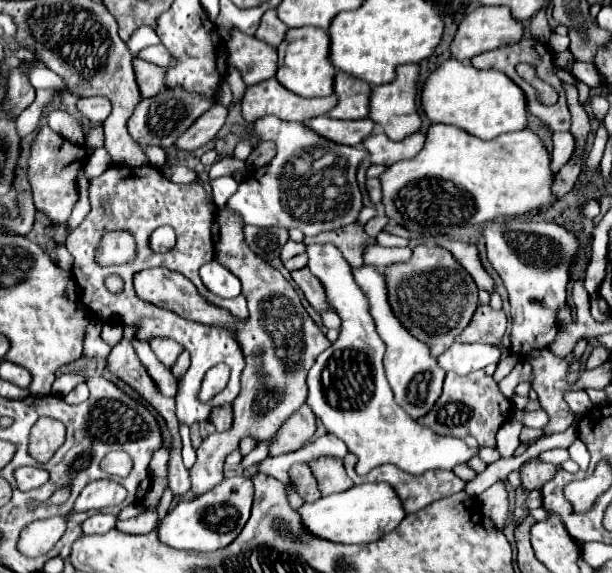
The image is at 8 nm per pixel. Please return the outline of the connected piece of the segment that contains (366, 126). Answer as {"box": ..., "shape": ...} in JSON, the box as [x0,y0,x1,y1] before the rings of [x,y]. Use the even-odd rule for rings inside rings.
{"box":[306,117,374,145],"shape":[[[314,117],[306,123],[314,133],[320,137],[340,143],[340,145],[360,145],[364,135],[374,131],[374,123],[370,119],[356,119],[356,121],[334,121],[330,117]]]}

